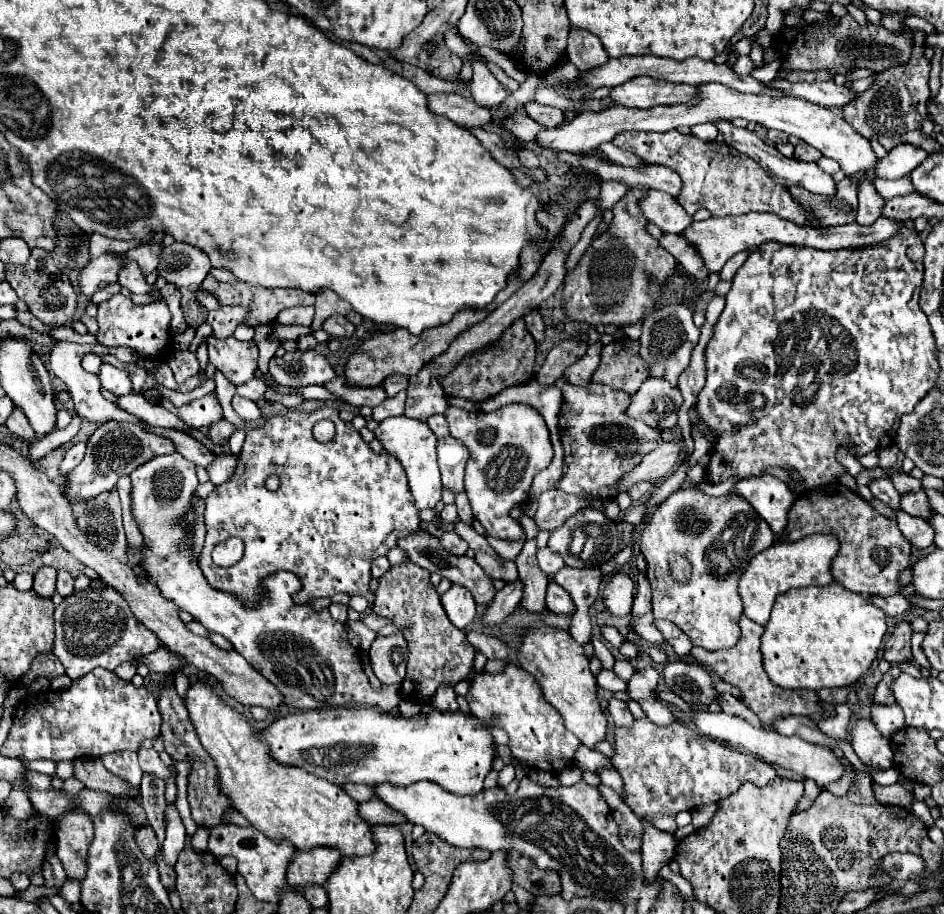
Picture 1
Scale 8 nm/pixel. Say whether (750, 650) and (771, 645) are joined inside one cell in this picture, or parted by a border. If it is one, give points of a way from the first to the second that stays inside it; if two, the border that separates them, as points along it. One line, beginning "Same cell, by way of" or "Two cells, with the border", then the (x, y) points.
Two cells, with the border (765, 626), (765, 631), (762, 635), (761, 652), (763, 655), (763, 666), (770, 681), (785, 691), (803, 689), (817, 692)

